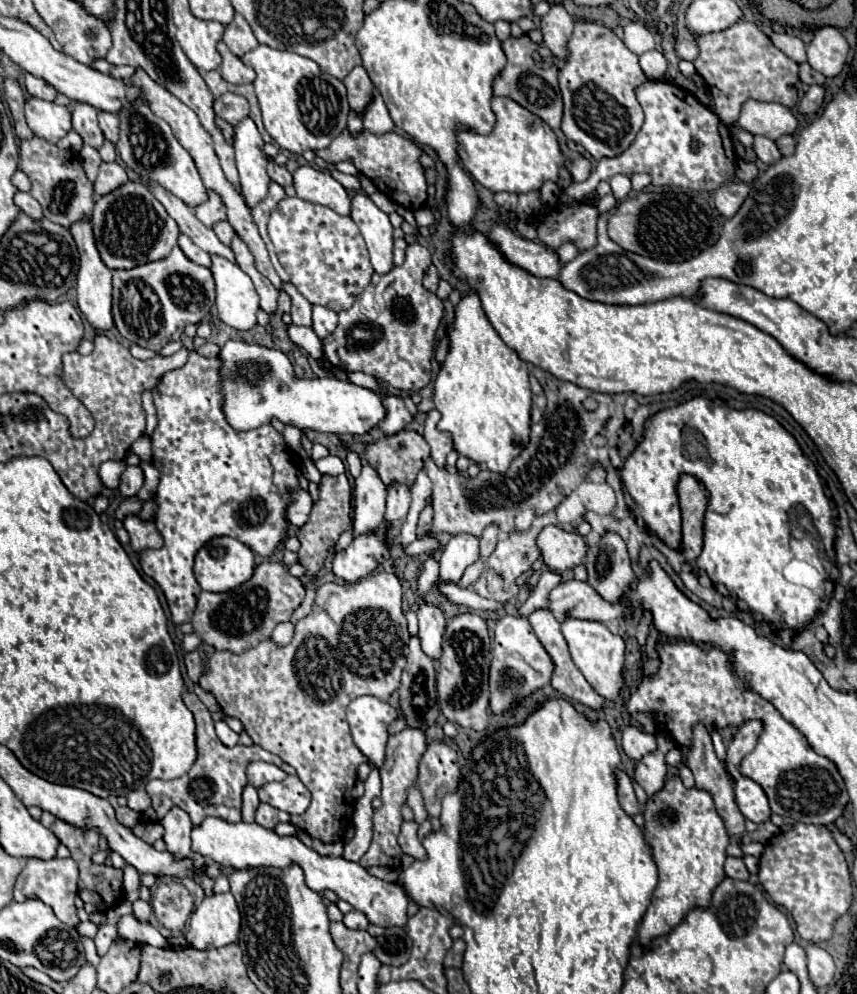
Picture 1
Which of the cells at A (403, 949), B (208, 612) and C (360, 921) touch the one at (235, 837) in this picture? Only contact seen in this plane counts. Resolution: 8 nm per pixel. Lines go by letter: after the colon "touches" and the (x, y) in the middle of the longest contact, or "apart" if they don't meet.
A: touches (395, 925)
B: apart
C: touches (363, 914)

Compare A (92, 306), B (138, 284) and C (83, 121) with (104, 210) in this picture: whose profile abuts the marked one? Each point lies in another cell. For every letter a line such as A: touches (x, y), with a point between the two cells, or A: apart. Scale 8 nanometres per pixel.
A: touches (97, 249)
B: touches (146, 263)
C: apart

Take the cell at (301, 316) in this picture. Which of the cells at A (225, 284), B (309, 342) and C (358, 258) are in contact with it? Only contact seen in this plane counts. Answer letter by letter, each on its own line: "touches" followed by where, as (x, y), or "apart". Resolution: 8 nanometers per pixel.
A: apart
B: touches (301, 325)
C: touches (301, 293)

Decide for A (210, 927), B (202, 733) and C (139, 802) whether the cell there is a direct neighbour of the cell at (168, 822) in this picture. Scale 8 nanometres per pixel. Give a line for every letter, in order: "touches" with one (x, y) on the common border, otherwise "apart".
A: apart
B: touches (182, 809)
C: apart

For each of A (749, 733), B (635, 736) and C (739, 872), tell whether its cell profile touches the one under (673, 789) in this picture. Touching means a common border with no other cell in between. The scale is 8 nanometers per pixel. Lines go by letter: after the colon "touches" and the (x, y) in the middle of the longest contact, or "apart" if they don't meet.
A: apart
B: apart
C: touches (723, 867)

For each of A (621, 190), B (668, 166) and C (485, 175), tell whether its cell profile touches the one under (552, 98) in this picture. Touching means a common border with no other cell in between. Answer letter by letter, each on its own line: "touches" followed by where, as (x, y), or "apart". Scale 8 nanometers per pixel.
A: apart
B: apart
C: touches (527, 109)

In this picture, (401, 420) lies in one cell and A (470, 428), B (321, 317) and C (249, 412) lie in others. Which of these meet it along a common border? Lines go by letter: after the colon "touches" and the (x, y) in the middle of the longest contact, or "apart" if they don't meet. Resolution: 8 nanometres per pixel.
A: apart
B: apart
C: touches (384, 409)

